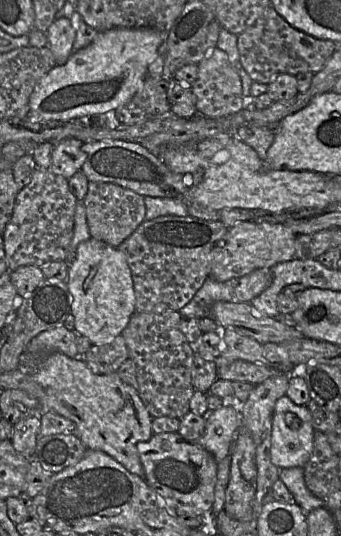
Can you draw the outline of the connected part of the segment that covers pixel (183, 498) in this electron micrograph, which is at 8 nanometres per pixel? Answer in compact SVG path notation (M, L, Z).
M177 432L153 434L148 441L138 442L136 447L145 481L172 513L196 517L212 510L218 462L208 451L197 442L185 440Z

